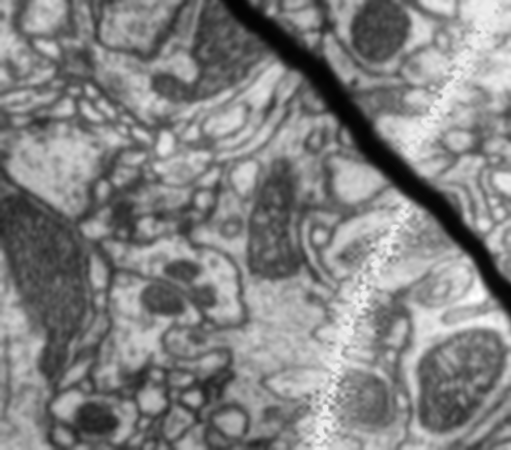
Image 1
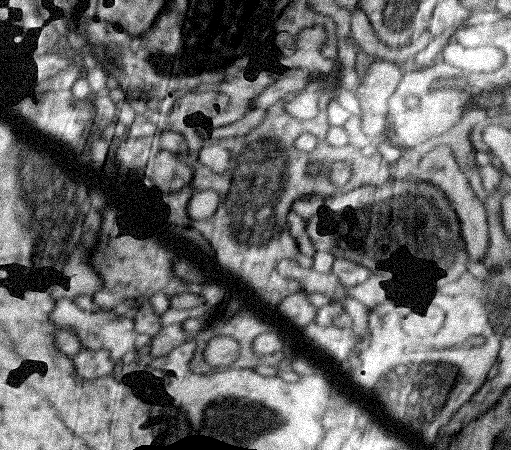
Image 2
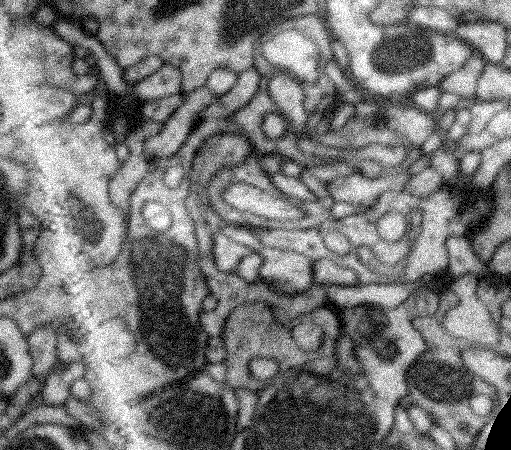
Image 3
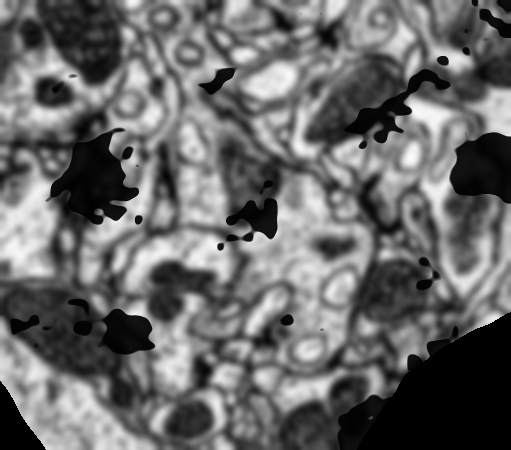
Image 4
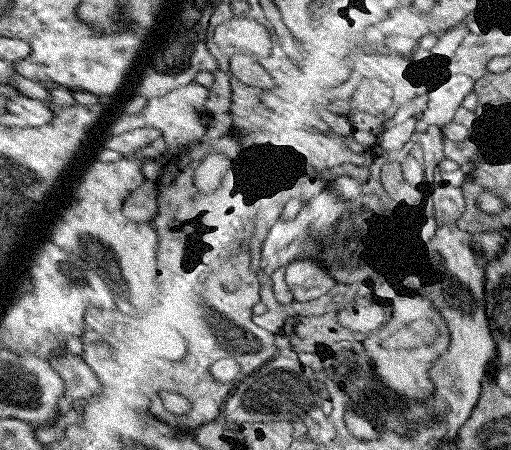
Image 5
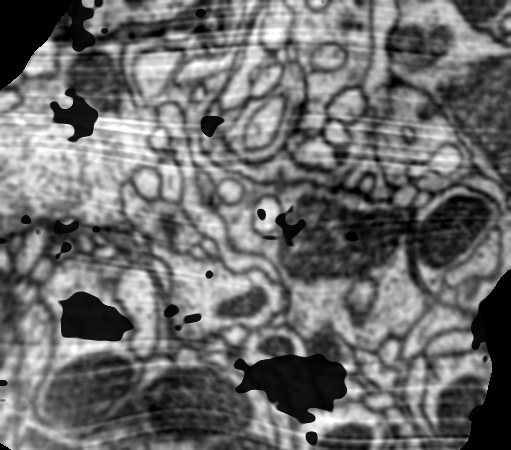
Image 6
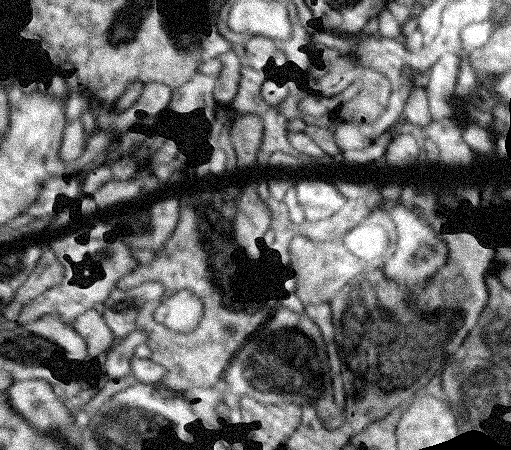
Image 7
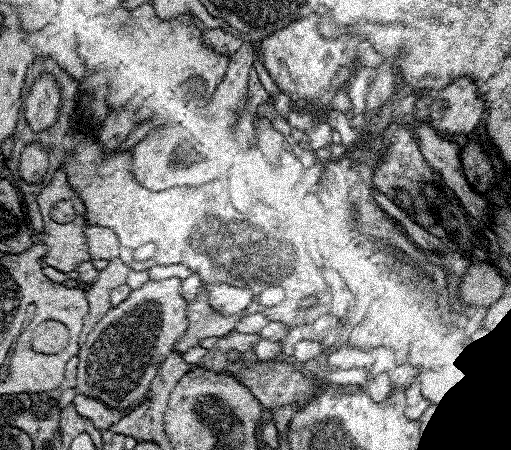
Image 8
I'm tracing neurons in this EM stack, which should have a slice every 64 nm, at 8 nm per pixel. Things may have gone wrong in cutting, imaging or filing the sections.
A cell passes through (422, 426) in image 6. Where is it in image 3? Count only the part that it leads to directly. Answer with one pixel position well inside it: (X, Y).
(44, 415)

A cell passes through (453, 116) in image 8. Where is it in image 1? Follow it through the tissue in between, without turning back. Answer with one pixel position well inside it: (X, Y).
(50, 11)

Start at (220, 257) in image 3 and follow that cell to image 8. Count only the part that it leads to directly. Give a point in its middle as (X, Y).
(125, 348)

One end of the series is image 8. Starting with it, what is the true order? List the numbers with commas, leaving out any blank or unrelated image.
8, 2, 1, 4, 5, 7, 3, 6

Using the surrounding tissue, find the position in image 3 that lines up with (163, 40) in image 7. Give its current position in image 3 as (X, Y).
(203, 35)

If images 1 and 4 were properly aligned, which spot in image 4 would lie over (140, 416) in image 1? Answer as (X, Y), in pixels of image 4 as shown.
(228, 395)

